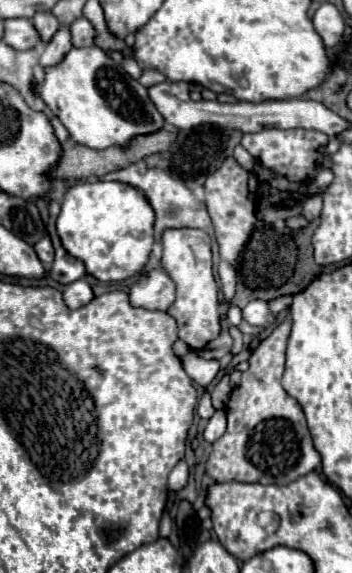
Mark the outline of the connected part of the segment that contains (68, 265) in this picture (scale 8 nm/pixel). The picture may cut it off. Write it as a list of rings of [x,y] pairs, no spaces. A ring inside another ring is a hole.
[[[55,233],[51,235],[51,239],[53,239],[53,247],[55,247],[55,261],[53,261],[53,267],[51,267],[51,271],[49,271],[51,277],[53,277],[57,283],[63,283],[63,285],[81,279],[81,277],[85,275],[85,265],[83,265],[79,259],[71,257],[71,255],[63,249],[63,245],[59,243],[59,237],[57,237]]]

